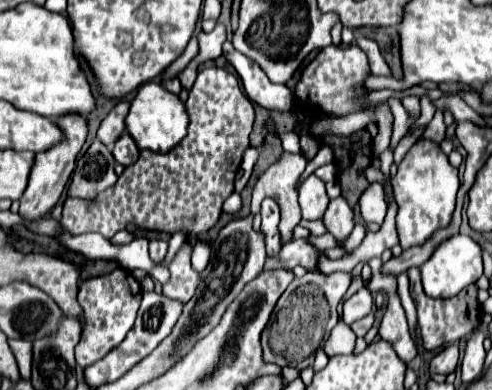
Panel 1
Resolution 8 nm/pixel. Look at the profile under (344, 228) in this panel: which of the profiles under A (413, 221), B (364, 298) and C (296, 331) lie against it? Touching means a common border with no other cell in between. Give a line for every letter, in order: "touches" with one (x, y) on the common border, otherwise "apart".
A: apart
B: apart
C: apart

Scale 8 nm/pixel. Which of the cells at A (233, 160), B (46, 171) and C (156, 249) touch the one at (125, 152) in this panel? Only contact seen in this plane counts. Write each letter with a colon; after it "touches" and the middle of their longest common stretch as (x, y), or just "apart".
A: touches (134, 161)
B: apart
C: apart

